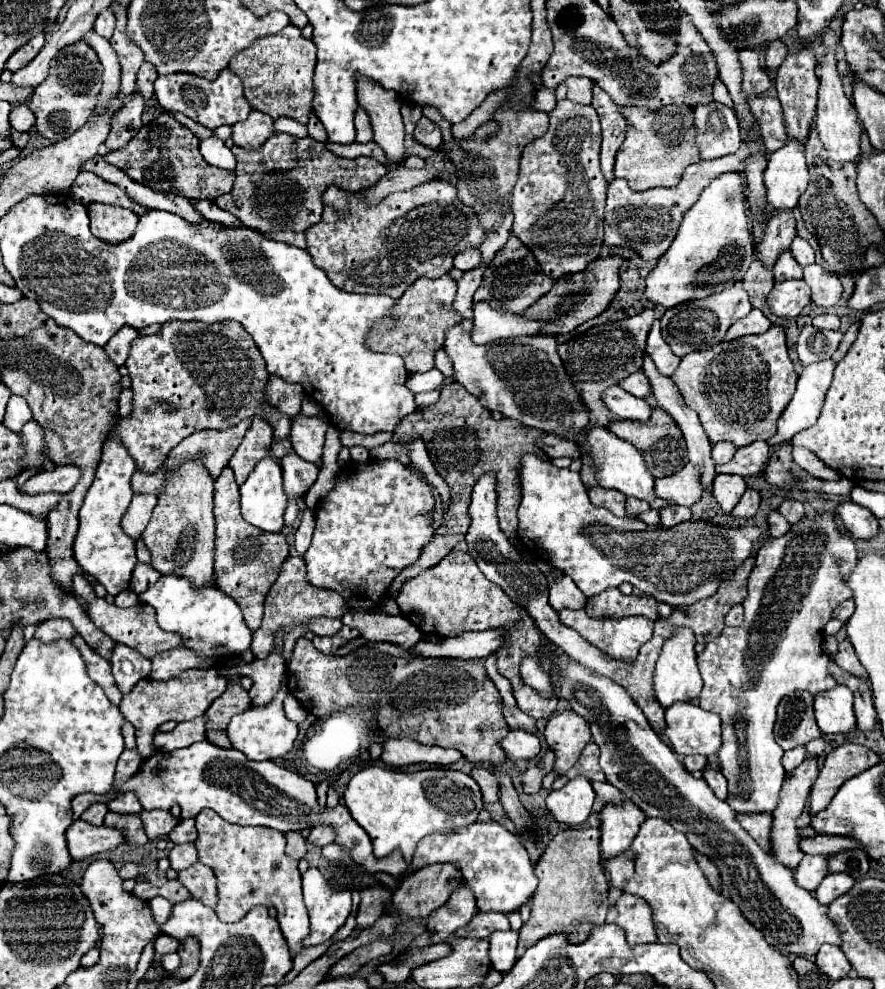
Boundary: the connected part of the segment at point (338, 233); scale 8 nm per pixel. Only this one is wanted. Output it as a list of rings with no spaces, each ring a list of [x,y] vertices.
[[[435,179],[409,191],[389,193],[379,203],[367,203],[365,191],[349,193],[349,207],[345,213],[335,213],[333,207],[323,209],[323,217],[317,225],[305,231],[307,251],[313,263],[321,267],[331,283],[349,293],[383,293],[393,299],[401,295],[419,277],[437,279],[453,267],[453,257],[467,247],[479,247],[485,241],[485,227],[477,221],[477,213],[469,209],[459,197],[457,187],[445,179]]]

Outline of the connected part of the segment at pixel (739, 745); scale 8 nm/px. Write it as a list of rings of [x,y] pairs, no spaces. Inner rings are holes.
[[[833,513],[815,517],[803,517],[789,533],[777,539],[769,539],[757,551],[755,569],[747,581],[747,597],[743,601],[745,621],[741,627],[723,627],[721,635],[705,645],[705,651],[697,657],[699,671],[705,681],[699,695],[701,709],[719,713],[723,719],[723,747],[717,753],[721,773],[729,783],[727,803],[735,813],[773,813],[779,805],[779,791],[785,781],[785,769],[781,765],[783,749],[775,743],[773,725],[779,701],[793,691],[821,693],[837,687],[835,677],[829,673],[829,655],[821,655],[823,625],[831,619],[831,611],[853,593],[845,585],[847,573],[855,567],[857,549],[851,537],[839,533],[833,523]]]

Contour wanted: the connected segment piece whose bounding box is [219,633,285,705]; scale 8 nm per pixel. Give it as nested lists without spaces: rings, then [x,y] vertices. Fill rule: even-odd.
[[[275,633],[275,649],[269,651],[265,659],[255,659],[253,663],[237,663],[233,667],[221,667],[219,671],[225,677],[231,677],[235,673],[247,675],[253,679],[251,687],[251,701],[253,705],[265,705],[273,699],[277,689],[281,687],[281,681],[285,679],[285,659],[283,659],[283,633]]]

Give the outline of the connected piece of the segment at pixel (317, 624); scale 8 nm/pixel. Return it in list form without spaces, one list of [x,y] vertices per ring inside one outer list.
[[[317,617],[317,621],[309,621],[307,623],[307,627],[315,635],[327,635],[327,637],[335,635],[341,629],[341,625],[343,625],[341,621],[337,621],[337,619],[325,619],[325,617]]]

